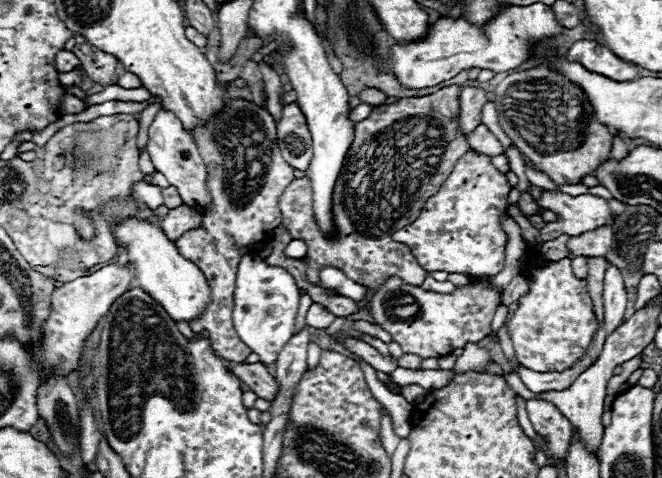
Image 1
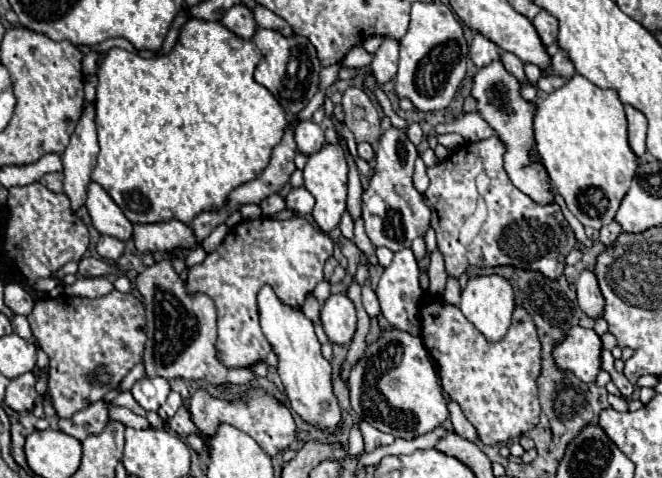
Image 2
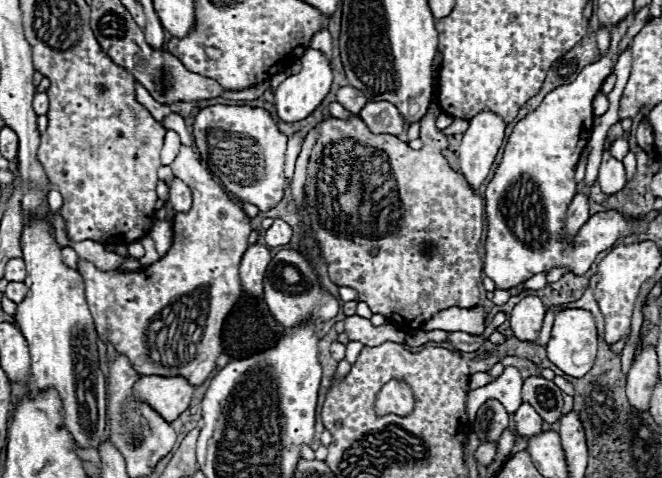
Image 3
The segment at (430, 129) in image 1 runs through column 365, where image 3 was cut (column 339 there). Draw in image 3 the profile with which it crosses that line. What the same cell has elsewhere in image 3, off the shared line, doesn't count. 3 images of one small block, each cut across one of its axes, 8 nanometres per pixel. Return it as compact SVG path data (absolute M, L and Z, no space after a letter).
M434 102L424 116L424 146L420 150L408 148L396 136L372 134L358 116L348 120L326 118L320 122L320 138L312 148L304 184L310 226L328 264L330 280L354 288L358 302L366 302L372 312L386 316L390 322L402 328L414 322L414 330L450 306L472 308L480 302L482 198L442 156L442 150L448 148L448 136L436 128L436 114L440 116L442 110Z

